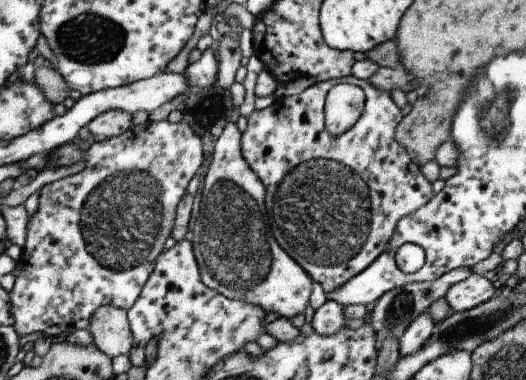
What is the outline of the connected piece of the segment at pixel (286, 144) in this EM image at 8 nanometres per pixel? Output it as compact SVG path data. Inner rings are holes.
M349 74L341 79L329 79L313 83L295 95L276 97L270 106L260 110L253 109L246 117L246 128L240 136L240 153L266 188L264 210L268 219L267 227L271 231L275 242L285 251L285 254L288 254L310 276L311 280L320 284L323 292L329 292L340 287L341 284L347 282L352 276L358 275L365 267L368 267L377 257L384 255L387 252L388 242L397 220L403 215L415 212L433 196L431 183L423 177L423 174L419 173L419 166L411 162L407 151L400 144L397 144L394 139L395 127L401 120L405 110L398 108L393 103L388 92L376 90L368 80L358 79ZM341 83L349 83L359 87L364 92L364 105L357 122L340 135L333 136L325 130L322 106L324 105L327 91L332 86Z

